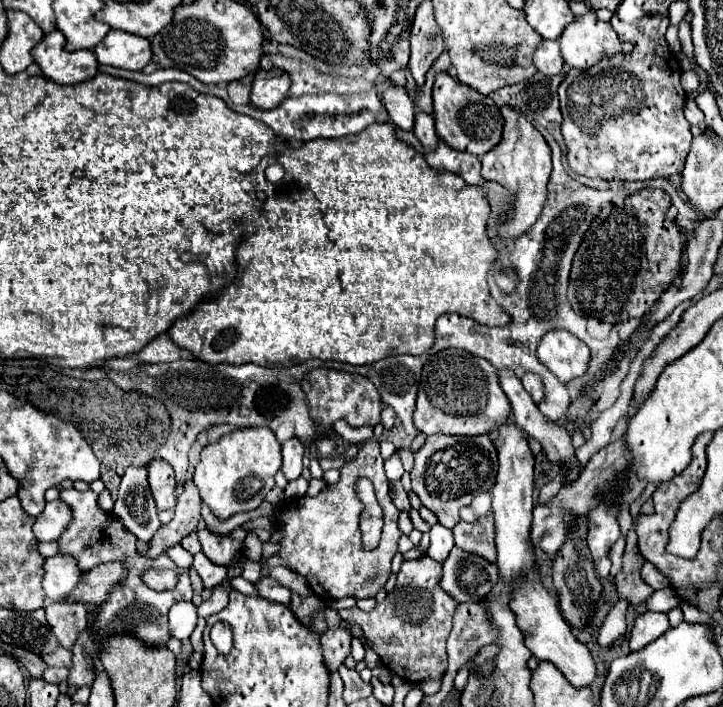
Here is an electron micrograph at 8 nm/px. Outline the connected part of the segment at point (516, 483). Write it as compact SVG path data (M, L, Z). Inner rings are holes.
M503 423L497 429L497 439L493 441L499 457L499 471L497 481L493 485L493 517L495 517L495 541L497 541L497 565L501 569L501 577L515 585L513 599L509 607L517 615L517 625L525 631L525 645L531 653L541 661L551 661L561 673L569 679L575 689L591 687L597 677L595 661L585 645L581 645L569 625L565 623L557 599L543 587L535 555L529 545L529 529L531 529L531 511L535 507L531 493L533 493L533 467L535 457L531 453L527 435L517 423Z

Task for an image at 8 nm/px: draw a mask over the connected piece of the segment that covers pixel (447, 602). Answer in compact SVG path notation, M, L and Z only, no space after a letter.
M431 557L409 561L397 575L397 587L405 589L409 599L387 597L369 613L359 607L339 611L343 621L355 621L363 627L365 639L371 643L371 649L379 655L381 663L405 681L441 681L447 669L445 641L453 627L457 603L443 589L439 589L439 575L441 565Z

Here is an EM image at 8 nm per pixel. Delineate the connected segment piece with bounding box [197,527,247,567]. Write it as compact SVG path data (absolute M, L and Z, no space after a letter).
M237 527L235 531L231 531L229 535L213 535L211 531L207 529L199 529L197 531L199 535L199 541L201 541L201 547L203 547L203 553L213 561L213 563L219 563L219 565L229 565L229 561L241 553L243 549L243 539L247 535L247 531L243 527Z

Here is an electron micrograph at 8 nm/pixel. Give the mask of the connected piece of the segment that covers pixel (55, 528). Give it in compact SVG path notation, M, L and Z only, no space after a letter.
M49 501L43 513L35 517L35 523L33 523L35 537L39 541L57 541L59 535L63 533L63 527L69 523L69 517L71 517L71 511L63 501Z

